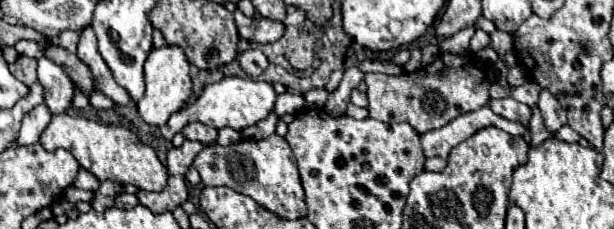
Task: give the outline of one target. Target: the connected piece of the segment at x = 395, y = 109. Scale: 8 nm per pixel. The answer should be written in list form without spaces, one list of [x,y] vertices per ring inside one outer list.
[[[441,52],[435,62],[425,68],[419,68],[411,74],[387,76],[387,74],[367,74],[367,98],[369,98],[369,116],[381,122],[409,122],[419,134],[429,130],[443,128],[459,114],[479,110],[489,104],[489,88],[497,82],[497,72],[477,70],[479,60],[473,54],[457,56]]]

